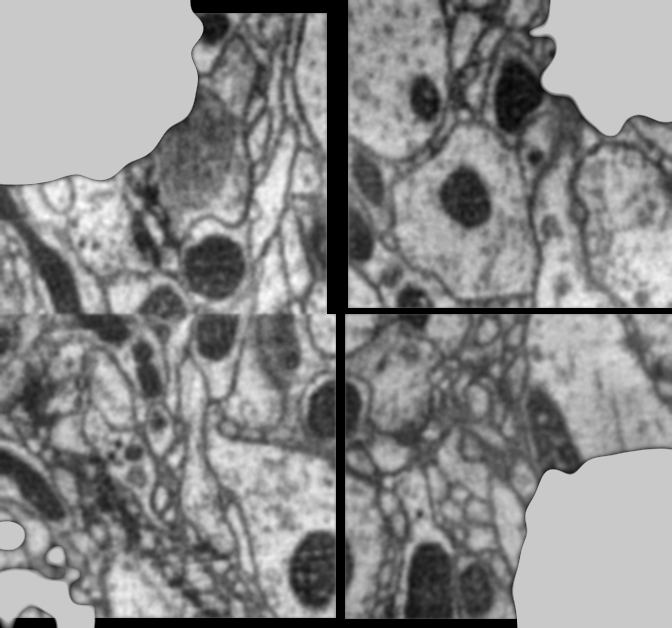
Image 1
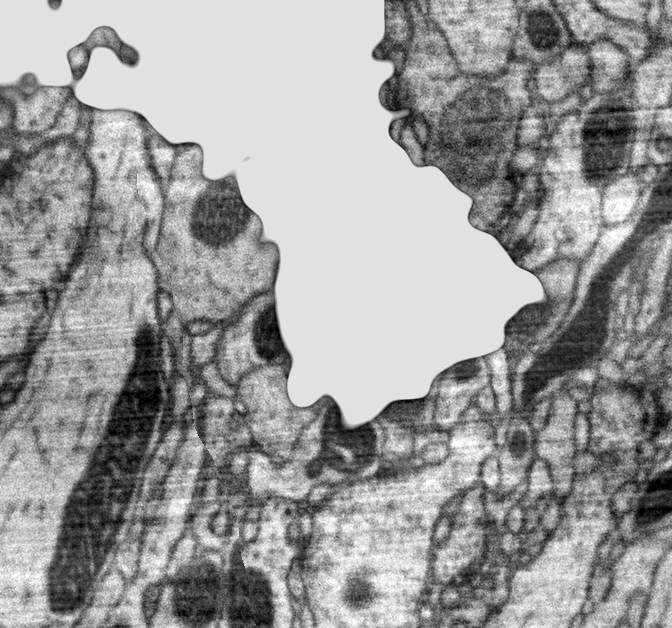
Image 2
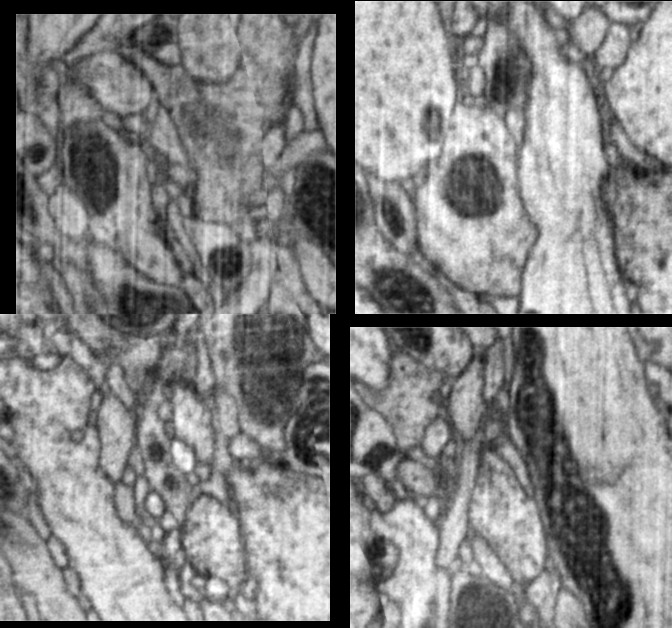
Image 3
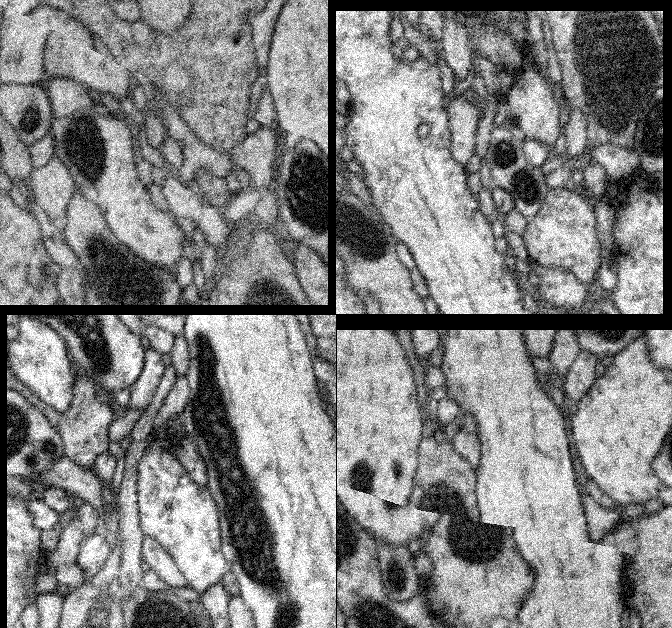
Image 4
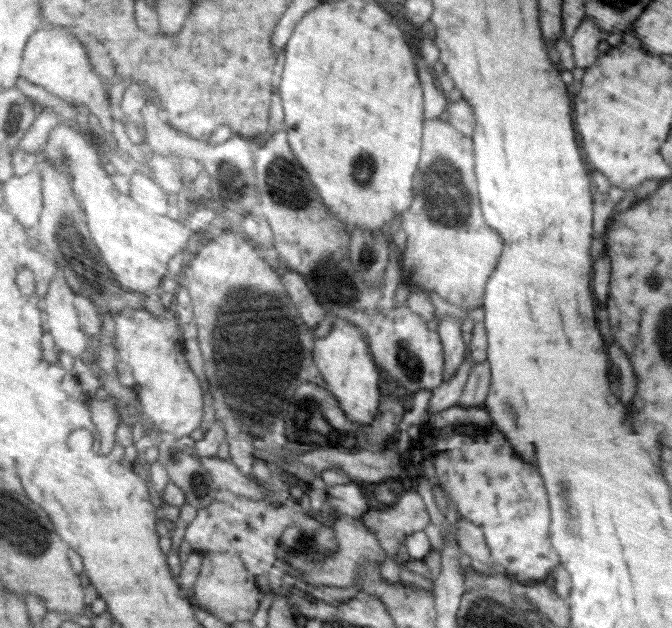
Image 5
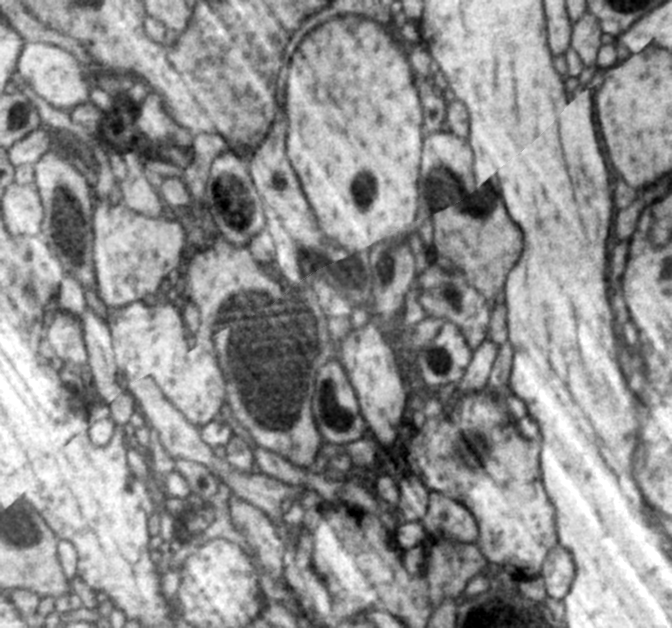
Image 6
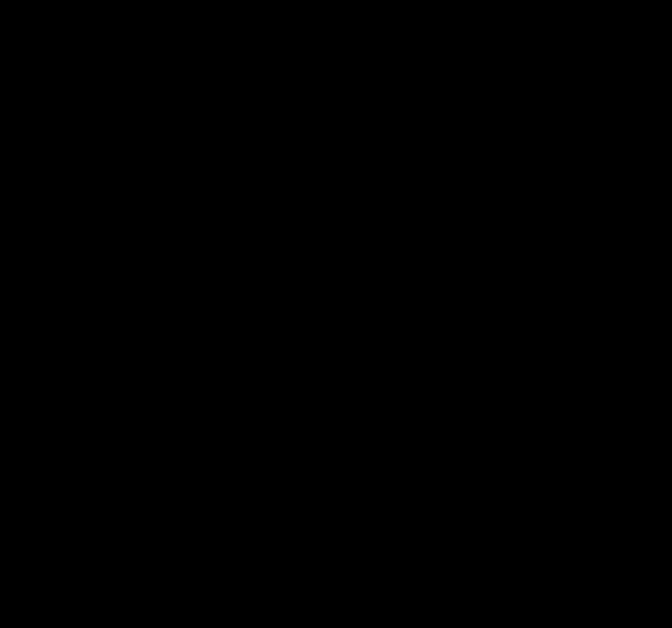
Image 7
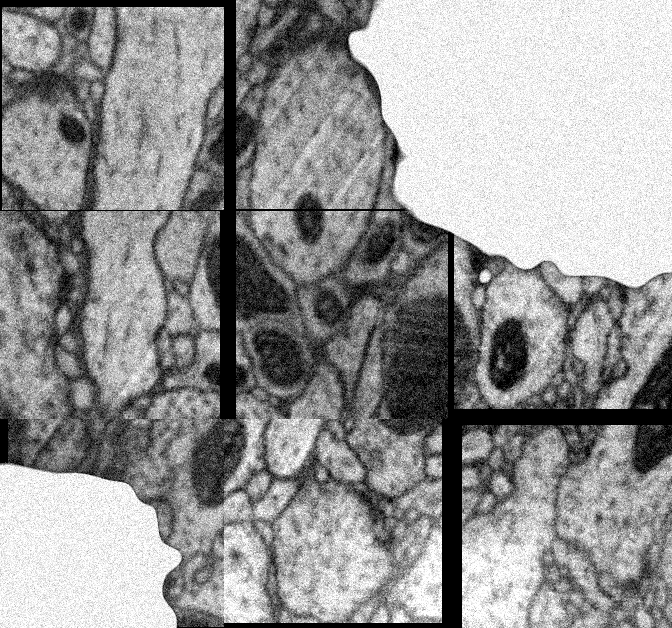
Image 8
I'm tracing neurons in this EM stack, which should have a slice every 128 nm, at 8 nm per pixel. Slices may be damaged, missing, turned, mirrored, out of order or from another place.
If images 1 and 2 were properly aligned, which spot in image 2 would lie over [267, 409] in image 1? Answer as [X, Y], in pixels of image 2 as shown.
[407, 434]

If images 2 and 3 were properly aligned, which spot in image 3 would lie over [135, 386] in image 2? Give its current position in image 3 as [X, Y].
[543, 401]

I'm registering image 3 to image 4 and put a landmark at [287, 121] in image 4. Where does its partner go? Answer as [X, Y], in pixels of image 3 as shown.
[325, 137]

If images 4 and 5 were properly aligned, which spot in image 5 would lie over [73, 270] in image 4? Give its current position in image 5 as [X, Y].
[53, 275]

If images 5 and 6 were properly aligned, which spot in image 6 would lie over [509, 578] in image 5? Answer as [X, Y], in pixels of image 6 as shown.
[507, 572]

